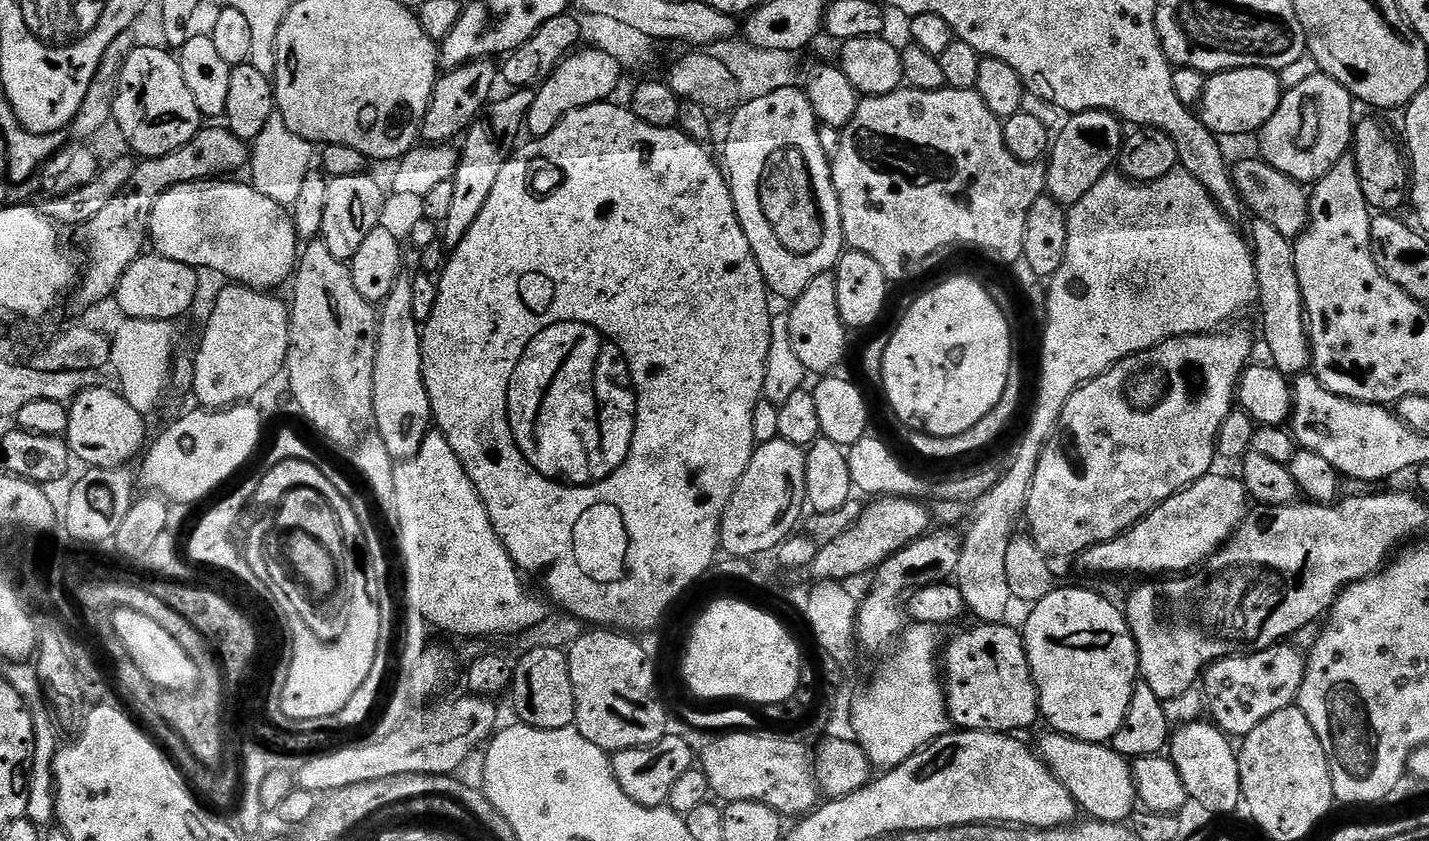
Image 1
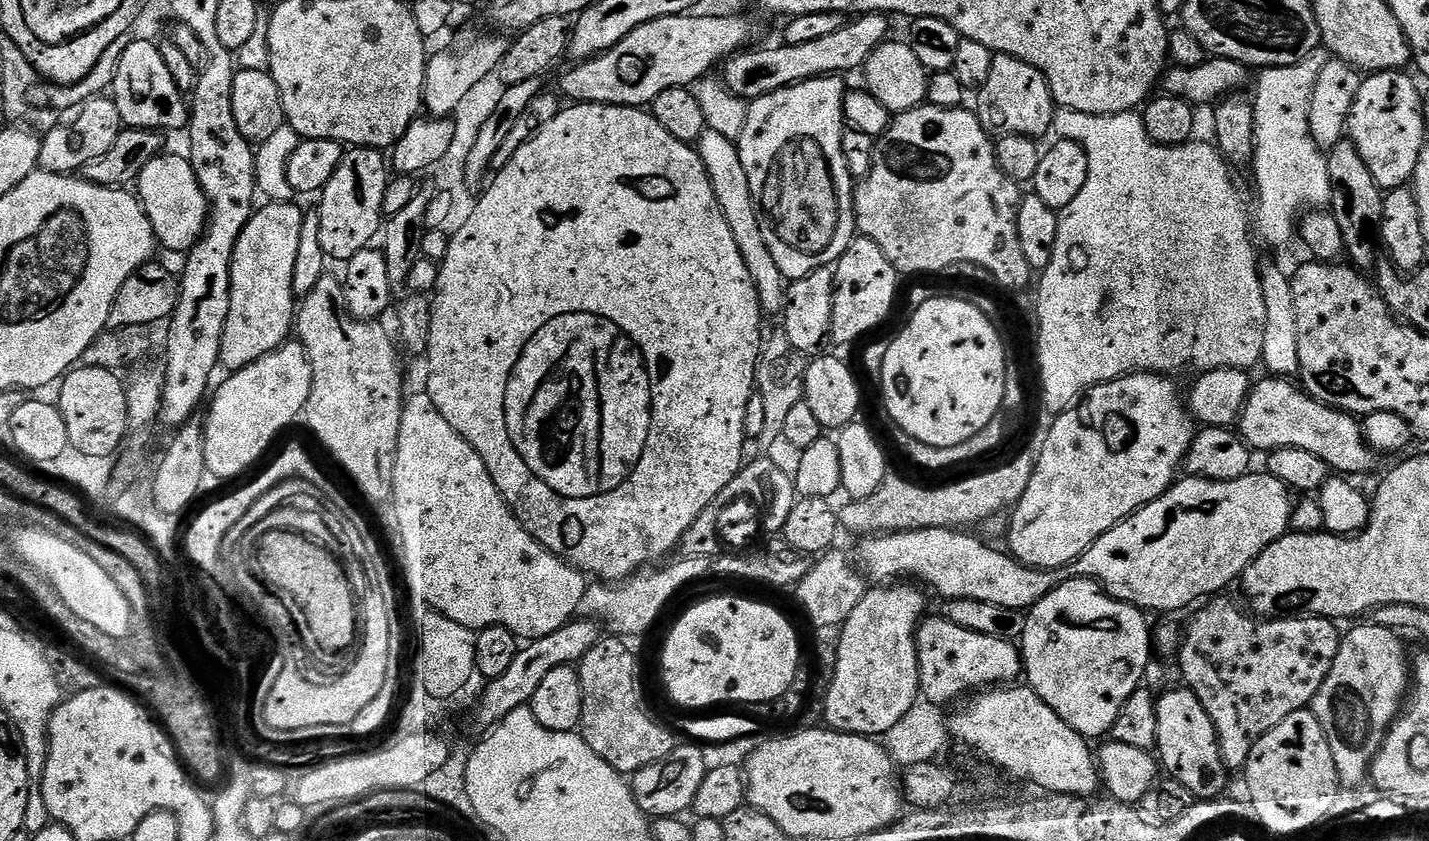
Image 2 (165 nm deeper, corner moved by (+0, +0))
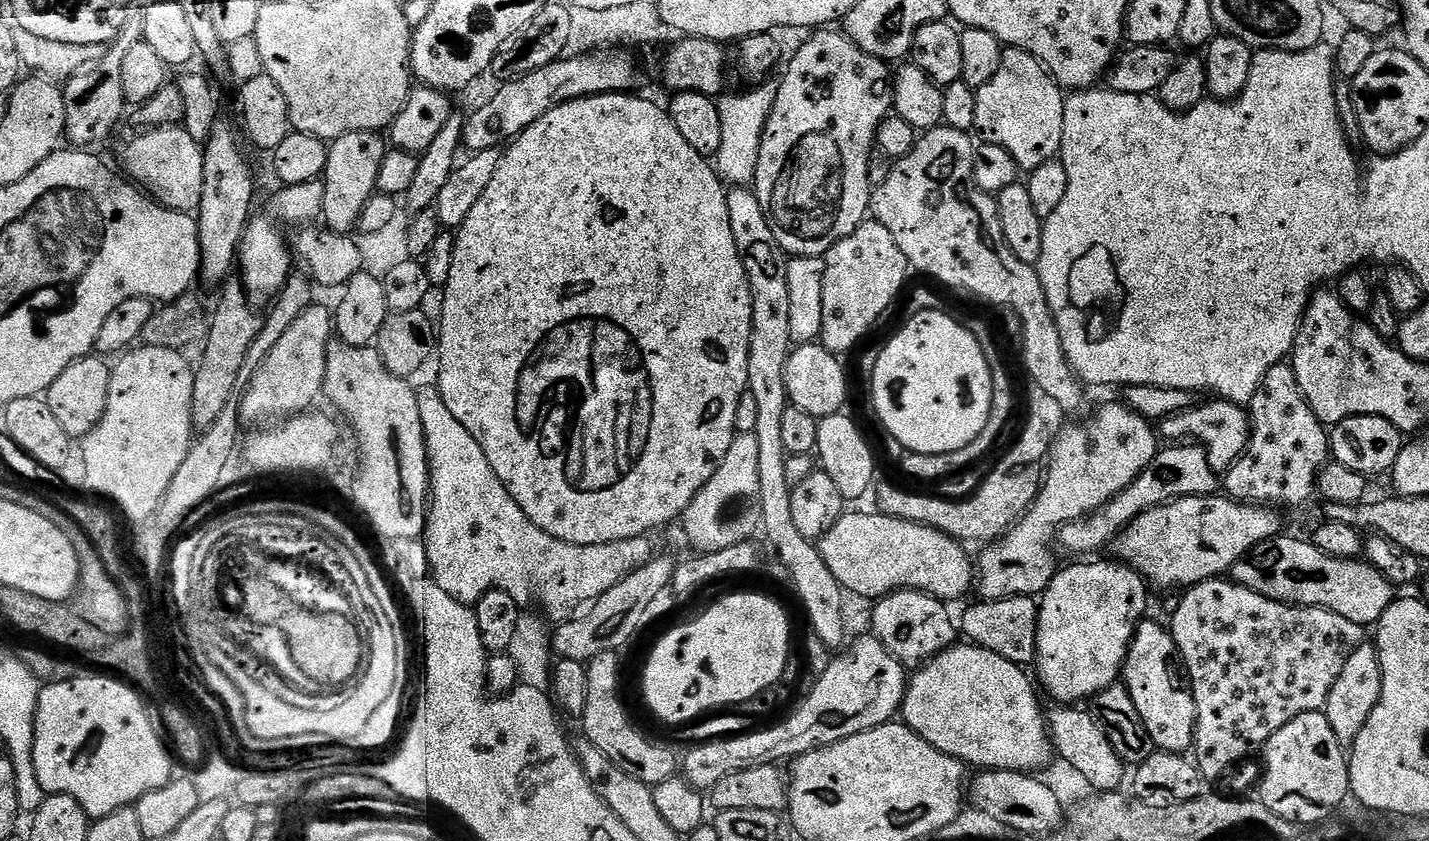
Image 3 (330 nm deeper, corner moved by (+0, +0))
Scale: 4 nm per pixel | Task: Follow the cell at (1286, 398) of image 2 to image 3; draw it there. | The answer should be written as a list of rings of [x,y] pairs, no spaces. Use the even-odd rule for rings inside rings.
[[[1219,398],[1209,399],[1209,404],[1197,403],[1185,412],[1167,416],[1159,421],[1158,432],[1168,442],[1192,441],[1205,448],[1210,458],[1210,466],[1217,474],[1223,474],[1238,462],[1238,458],[1248,449],[1248,439],[1252,433],[1252,422],[1247,407]]]

